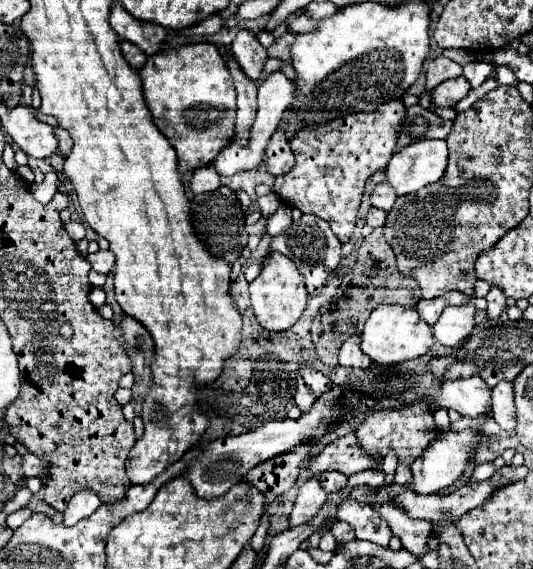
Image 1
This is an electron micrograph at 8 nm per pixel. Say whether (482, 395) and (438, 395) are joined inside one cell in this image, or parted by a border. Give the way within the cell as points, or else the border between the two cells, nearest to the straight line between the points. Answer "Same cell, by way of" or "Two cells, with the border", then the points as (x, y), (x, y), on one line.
Same cell, by way of (460, 398)

